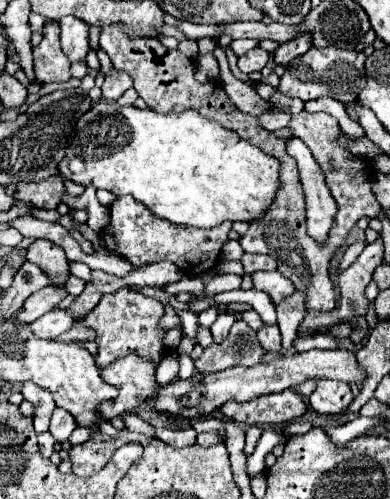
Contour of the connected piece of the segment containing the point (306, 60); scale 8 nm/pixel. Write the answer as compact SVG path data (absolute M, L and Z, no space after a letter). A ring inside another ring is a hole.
M333 46L311 48L309 52L305 52L303 56L299 56L297 60L293 60L287 66L285 74L281 76L279 92L301 98L303 102L315 100L321 96L331 96L343 104L355 102L359 92L365 88L365 60L367 60L367 56L363 52L355 52L355 50L341 50L341 48L333 48ZM323 72L327 72L327 84L317 82L323 76Z

